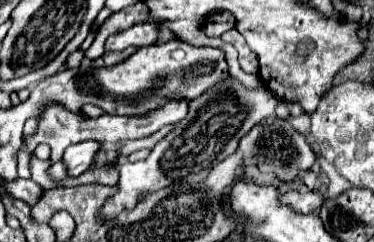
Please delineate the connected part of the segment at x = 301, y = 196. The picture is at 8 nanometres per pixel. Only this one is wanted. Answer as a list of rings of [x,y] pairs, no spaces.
[[[287,191],[281,201],[283,203],[289,203],[295,211],[301,211],[301,213],[311,213],[311,211],[319,211],[321,209],[321,203],[325,201],[327,197],[321,193],[321,191]]]

